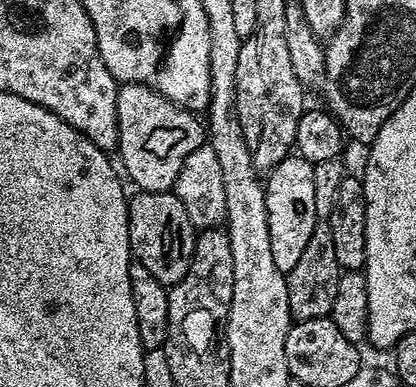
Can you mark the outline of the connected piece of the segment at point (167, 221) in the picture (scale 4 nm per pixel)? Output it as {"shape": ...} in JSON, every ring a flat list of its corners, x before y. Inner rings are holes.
{"shape":[[175,191,141,192,128,200,128,241,132,255,158,282,166,286,177,284,190,270,192,256,196,252,198,229,190,222,186,206,177,198]]}

